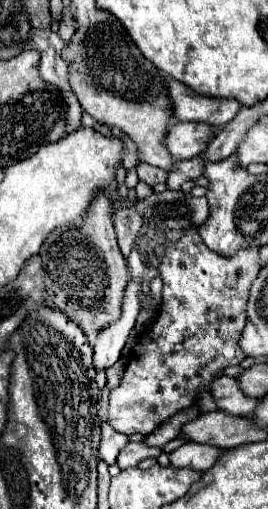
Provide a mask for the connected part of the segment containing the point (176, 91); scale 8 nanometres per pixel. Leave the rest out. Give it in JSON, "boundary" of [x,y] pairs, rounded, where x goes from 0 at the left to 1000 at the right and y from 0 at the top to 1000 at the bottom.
{"boundary":[[[642,157],[627,165],[634,193],[649,204],[649,236],[694,240],[769,240],[836,248],[896,216],[896,200],[873,193],[784,193],[724,181],[679,161]]]}

